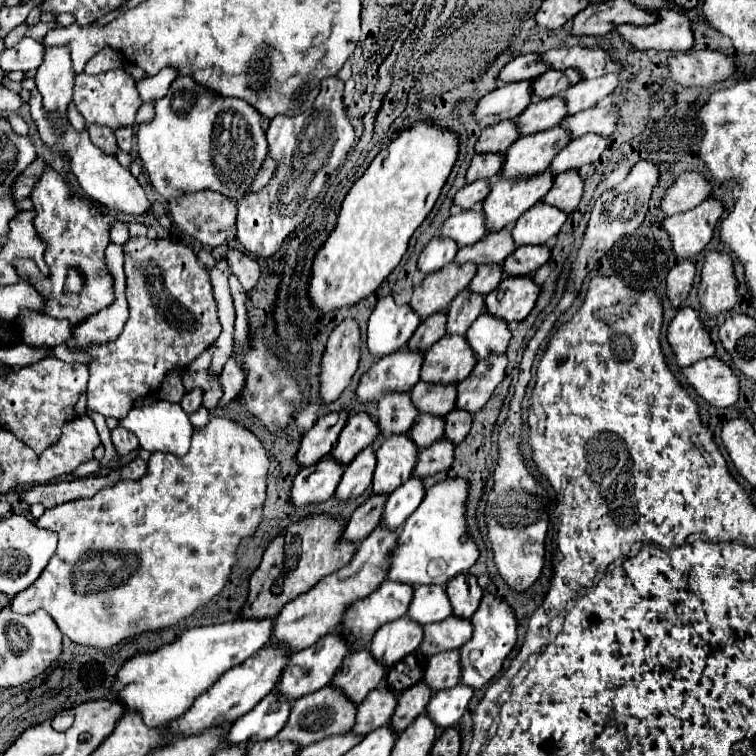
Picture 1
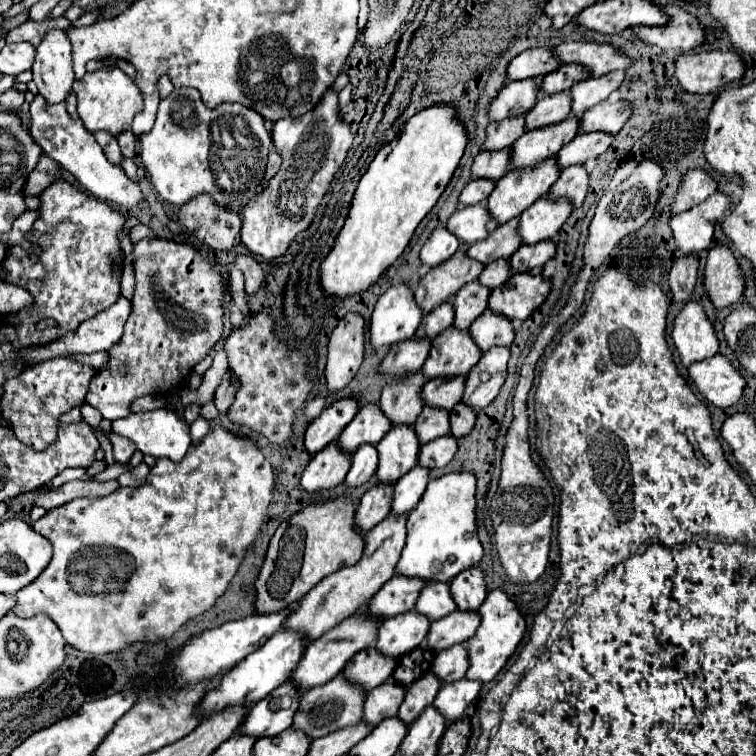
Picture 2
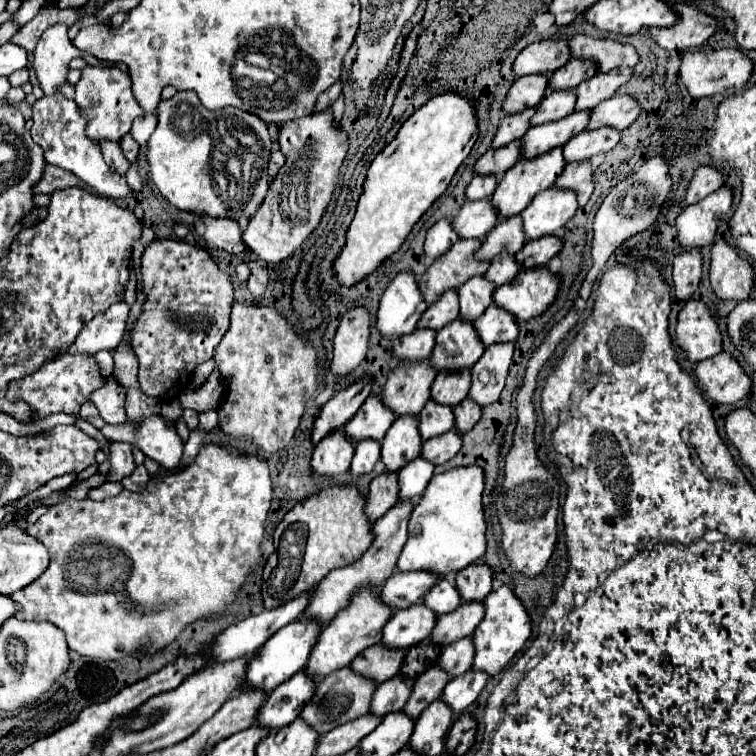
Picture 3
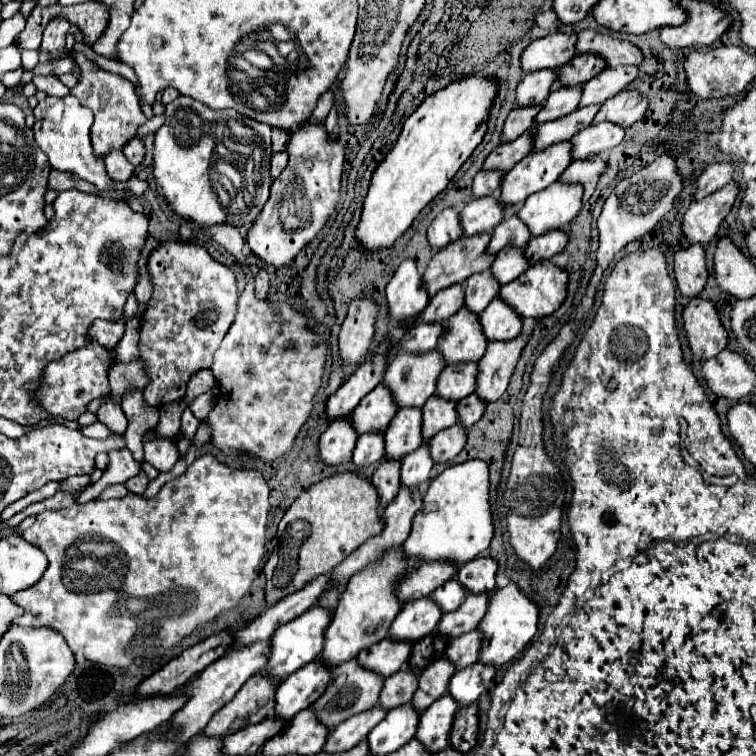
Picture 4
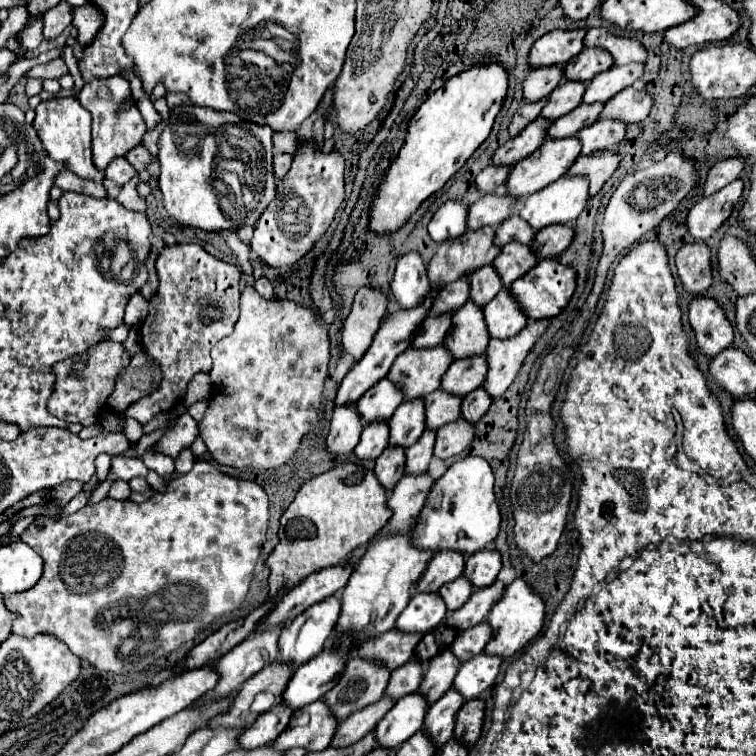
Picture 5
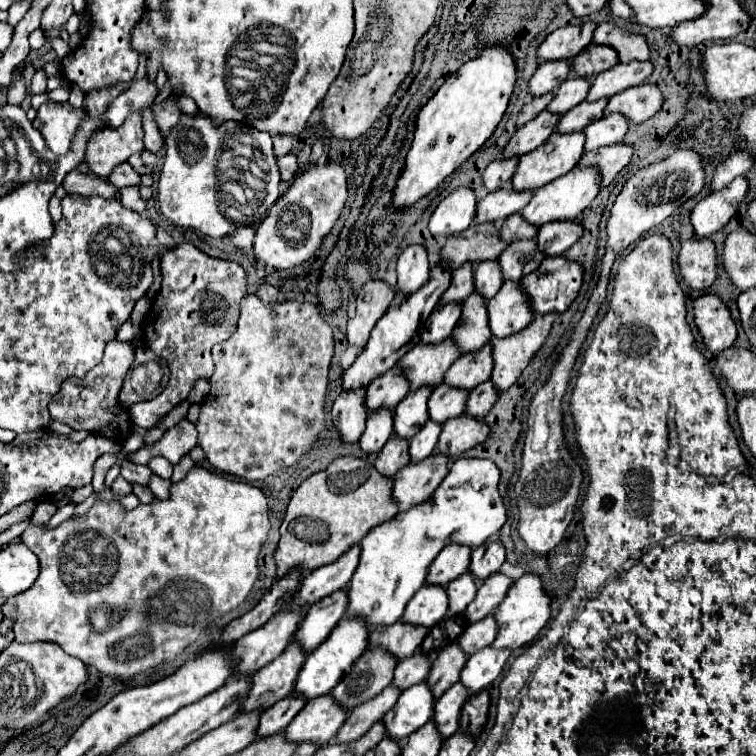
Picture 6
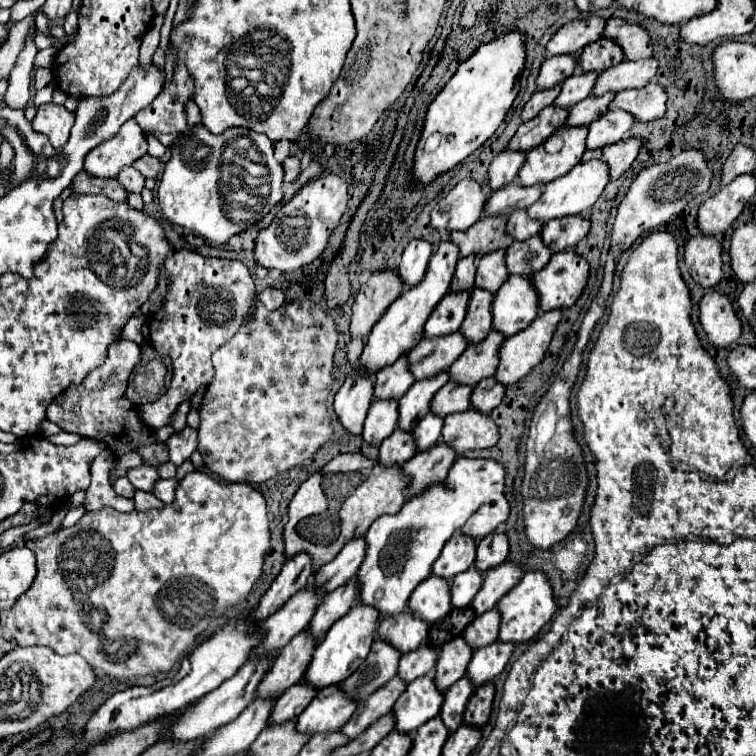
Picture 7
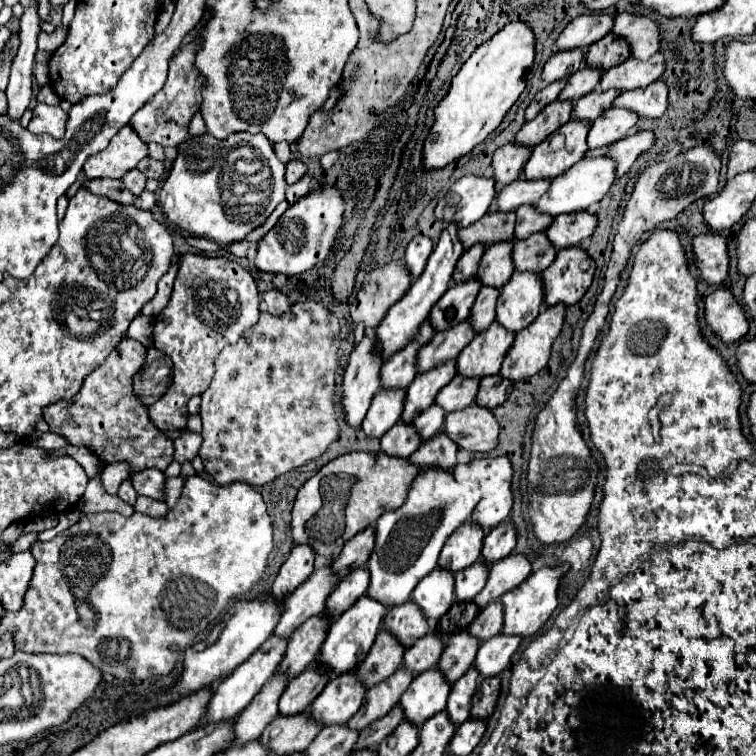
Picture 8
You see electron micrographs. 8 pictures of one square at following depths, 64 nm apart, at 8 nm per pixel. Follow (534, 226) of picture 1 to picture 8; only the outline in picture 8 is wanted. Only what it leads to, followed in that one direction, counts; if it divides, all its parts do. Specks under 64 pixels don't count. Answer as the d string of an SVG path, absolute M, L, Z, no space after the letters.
M608 156L582 158L570 170L566 170L564 174L560 174L552 180L548 192L540 198L536 208L544 214L550 214L550 216L578 212L578 210L590 210L606 196L606 192L614 184L614 180L616 180L616 160L612 160Z

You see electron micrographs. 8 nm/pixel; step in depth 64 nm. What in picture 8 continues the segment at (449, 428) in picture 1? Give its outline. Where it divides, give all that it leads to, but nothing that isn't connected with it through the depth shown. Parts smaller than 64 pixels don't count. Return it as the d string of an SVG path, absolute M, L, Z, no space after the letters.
M500 374L482 378L480 390L478 390L478 396L476 396L476 402L480 406L484 406L484 408L496 408L498 404L502 404L508 398L512 386L514 386L514 382L502 378Z

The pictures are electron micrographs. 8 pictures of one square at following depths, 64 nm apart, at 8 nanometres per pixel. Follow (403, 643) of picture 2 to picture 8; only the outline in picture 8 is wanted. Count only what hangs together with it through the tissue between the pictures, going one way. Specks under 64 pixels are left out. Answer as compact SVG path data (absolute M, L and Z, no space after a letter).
M442 568L432 570L416 584L412 600L422 608L426 618L438 620L454 602L454 572Z

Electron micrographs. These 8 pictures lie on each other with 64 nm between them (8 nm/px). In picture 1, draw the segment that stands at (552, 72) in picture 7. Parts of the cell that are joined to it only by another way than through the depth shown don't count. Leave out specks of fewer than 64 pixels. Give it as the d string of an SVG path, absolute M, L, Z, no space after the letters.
M512 82L502 84L494 92L486 94L478 108L476 108L476 120L482 126L494 126L502 120L514 120L518 114L522 114L532 102L532 82Z

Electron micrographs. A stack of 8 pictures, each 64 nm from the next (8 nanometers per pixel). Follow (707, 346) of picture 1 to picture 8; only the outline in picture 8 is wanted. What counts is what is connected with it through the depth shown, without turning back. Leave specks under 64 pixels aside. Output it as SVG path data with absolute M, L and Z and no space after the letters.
M726 288L706 296L706 322L724 342L736 342L748 332L744 310Z

